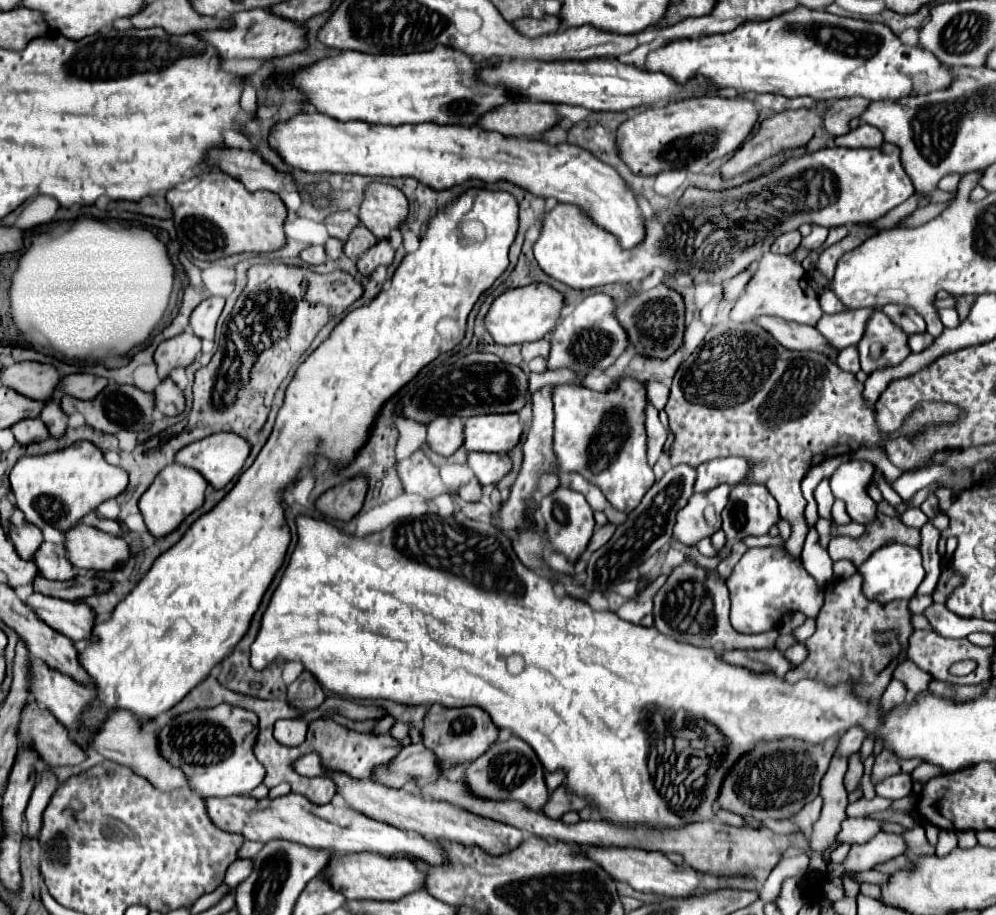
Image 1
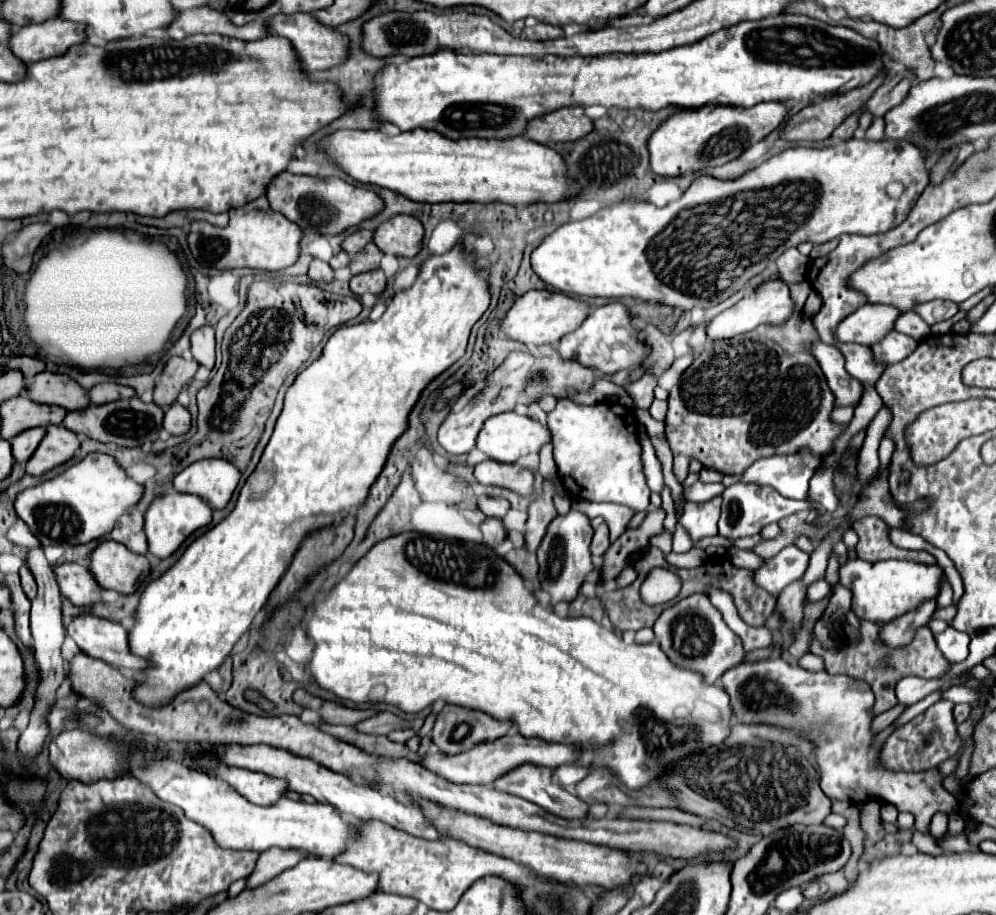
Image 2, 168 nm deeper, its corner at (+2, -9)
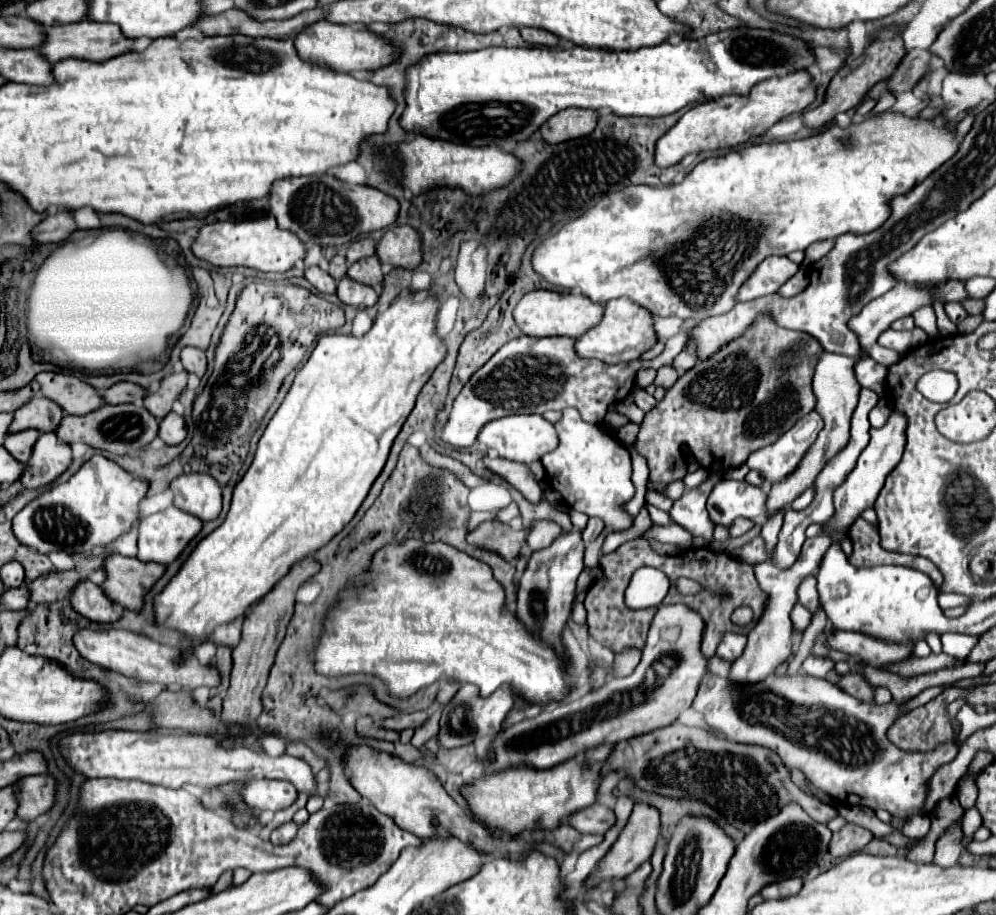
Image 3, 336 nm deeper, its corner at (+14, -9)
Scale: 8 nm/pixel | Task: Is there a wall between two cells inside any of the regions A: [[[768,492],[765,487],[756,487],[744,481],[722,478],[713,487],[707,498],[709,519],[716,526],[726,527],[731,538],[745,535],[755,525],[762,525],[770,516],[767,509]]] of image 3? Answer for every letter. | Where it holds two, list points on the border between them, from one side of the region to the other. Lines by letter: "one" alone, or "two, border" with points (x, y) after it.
A: two, border (757, 524), (749, 518), (739, 517), (728, 528)

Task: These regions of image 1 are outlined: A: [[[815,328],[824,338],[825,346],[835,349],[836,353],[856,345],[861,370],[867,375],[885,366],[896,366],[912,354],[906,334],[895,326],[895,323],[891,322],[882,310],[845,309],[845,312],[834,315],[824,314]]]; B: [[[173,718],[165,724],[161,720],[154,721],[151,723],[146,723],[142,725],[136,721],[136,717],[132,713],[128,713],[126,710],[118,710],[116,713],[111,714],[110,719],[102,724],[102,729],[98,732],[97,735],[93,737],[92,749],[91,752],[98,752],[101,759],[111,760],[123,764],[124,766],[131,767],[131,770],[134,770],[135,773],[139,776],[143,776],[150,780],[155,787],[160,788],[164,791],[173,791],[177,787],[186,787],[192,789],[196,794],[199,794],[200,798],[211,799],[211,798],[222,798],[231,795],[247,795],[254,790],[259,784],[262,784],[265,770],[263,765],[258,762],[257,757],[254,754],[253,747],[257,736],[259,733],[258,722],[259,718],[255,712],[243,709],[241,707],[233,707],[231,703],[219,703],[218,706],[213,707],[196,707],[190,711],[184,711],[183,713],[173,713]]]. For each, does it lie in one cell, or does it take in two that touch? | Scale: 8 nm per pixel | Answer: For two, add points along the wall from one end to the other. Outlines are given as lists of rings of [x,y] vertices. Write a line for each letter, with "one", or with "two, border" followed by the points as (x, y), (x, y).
A: two, border (872, 309), (867, 316), (862, 335), (856, 345)
B: two, border (161, 723), (155, 732), (156, 751), (183, 774), (188, 787)

